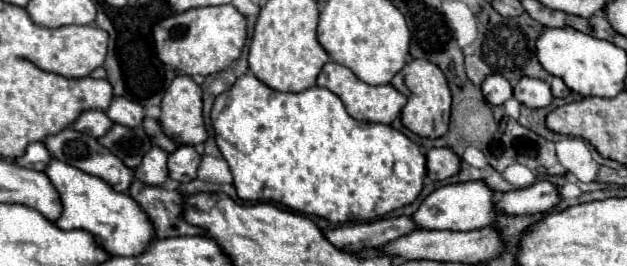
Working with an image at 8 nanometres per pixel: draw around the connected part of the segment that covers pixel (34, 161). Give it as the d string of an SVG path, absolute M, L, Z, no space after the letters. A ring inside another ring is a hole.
M32 142L26 154L16 160L16 164L30 168L30 170L46 170L50 160L52 160L52 154L48 152L48 148L42 142Z

